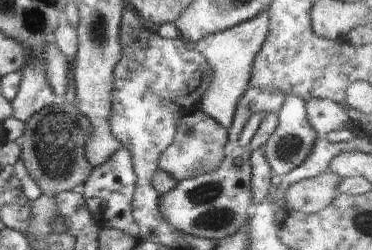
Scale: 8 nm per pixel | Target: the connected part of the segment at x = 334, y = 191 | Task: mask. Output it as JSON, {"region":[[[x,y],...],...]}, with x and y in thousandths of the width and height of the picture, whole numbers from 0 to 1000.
{"region":[[[882,680],[844,712],[804,720],[766,768],[766,828],[777,848],[852,852],[911,780],[917,704]]]}

